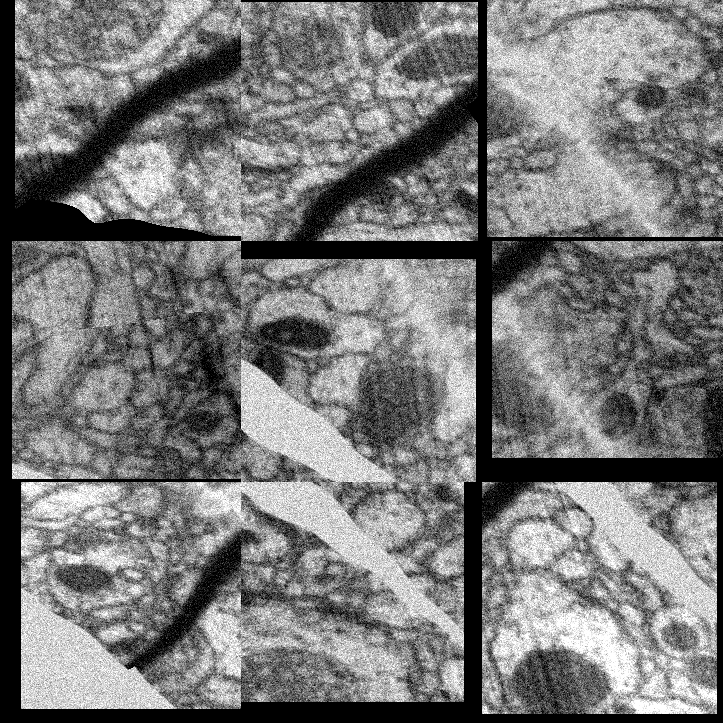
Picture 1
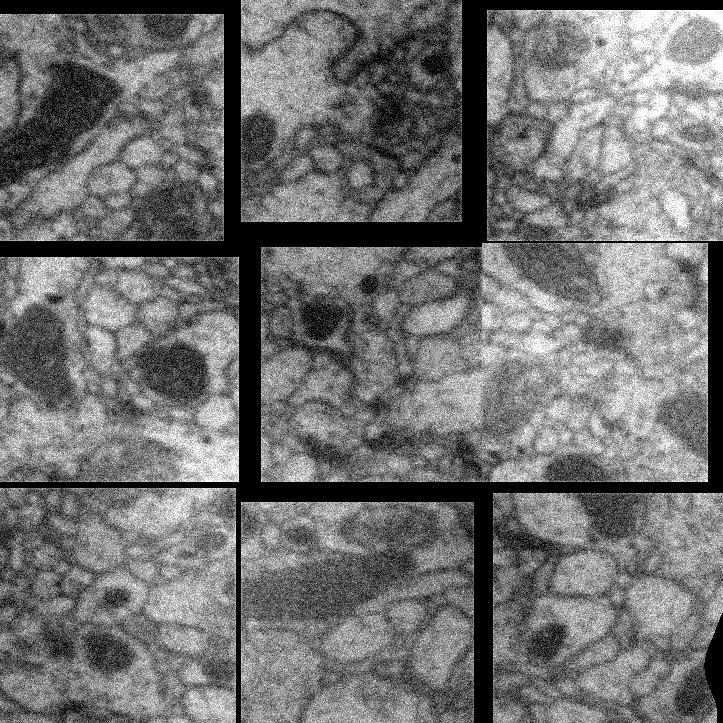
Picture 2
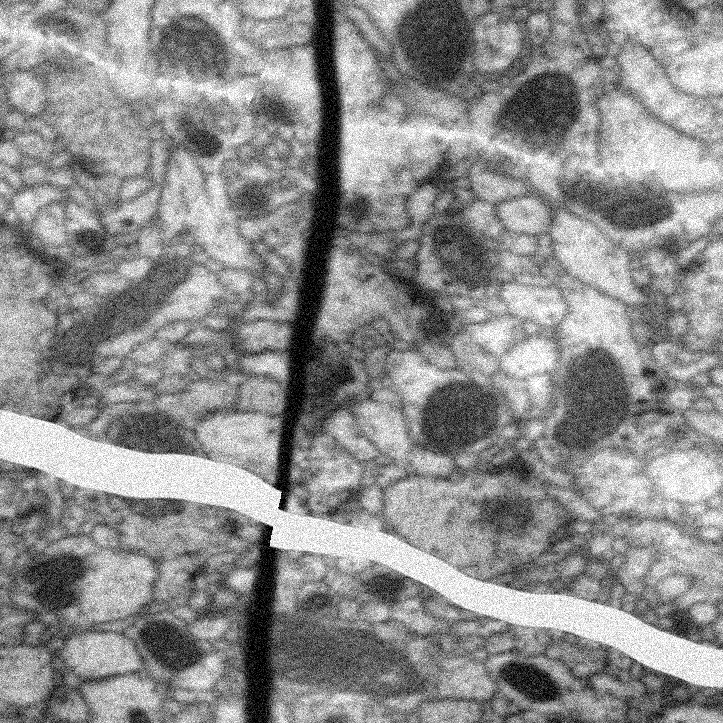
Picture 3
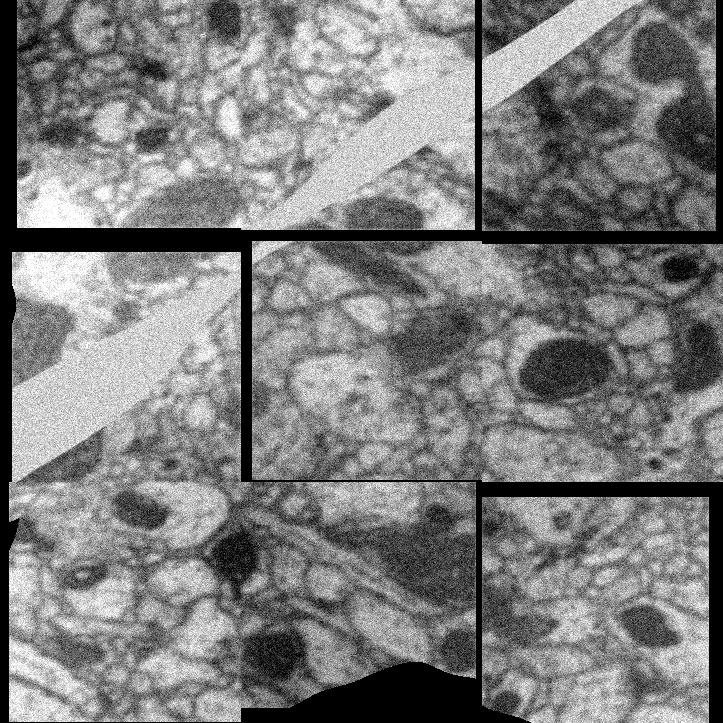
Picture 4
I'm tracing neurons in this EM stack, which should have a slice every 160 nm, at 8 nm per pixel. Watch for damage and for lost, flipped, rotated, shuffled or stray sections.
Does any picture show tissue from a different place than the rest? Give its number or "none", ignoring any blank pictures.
none

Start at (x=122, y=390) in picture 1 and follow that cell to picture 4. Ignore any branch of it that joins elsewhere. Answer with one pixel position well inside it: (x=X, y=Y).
(x=632, y=163)

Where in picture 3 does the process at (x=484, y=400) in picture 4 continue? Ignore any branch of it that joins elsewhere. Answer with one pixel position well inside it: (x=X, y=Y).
(x=344, y=427)

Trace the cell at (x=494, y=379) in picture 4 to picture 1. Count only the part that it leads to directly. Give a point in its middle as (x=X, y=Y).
(x=27, y=543)

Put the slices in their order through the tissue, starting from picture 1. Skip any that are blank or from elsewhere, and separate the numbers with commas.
1, 2, 3, 4

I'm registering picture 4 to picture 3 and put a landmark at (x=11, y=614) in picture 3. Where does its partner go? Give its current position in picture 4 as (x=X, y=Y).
(x=105, y=535)

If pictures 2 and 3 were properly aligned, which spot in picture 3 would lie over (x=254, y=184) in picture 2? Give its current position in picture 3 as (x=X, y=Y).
(x=346, y=245)

